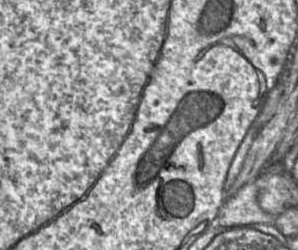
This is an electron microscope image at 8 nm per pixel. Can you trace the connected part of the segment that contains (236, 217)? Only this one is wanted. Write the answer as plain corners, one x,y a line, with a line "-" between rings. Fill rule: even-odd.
255,181
227,196
220,206
215,224
224,228
249,226
255,223
275,224
278,216
261,209
257,201

